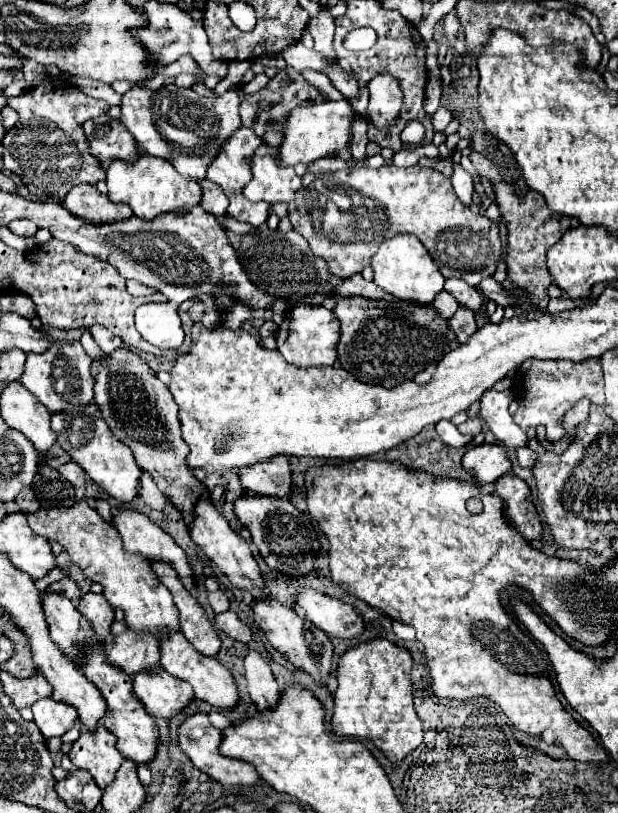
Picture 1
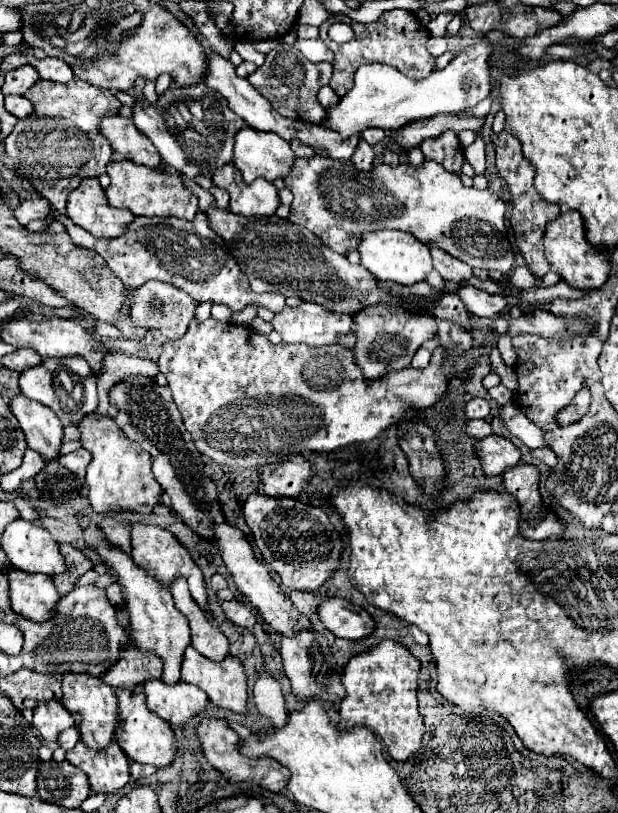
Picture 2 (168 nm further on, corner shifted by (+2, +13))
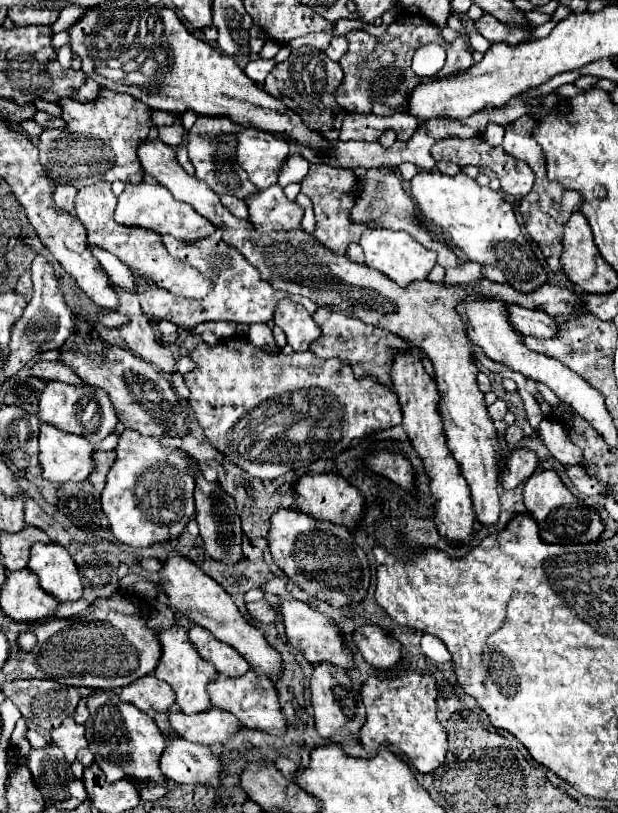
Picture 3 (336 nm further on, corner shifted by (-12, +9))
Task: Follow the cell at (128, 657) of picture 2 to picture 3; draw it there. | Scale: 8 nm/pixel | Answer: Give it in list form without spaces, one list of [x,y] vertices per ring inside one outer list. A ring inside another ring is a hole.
[[[153,674],[143,676],[143,680],[137,680],[135,684],[129,684],[121,690],[119,698],[127,704],[137,706],[143,712],[169,712],[173,706],[175,694],[171,692],[169,684],[163,684]]]

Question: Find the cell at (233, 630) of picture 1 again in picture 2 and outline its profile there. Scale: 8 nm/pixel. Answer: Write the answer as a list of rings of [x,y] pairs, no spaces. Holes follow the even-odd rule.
[[[227,600],[227,602],[221,602],[221,608],[223,608],[225,616],[227,616],[233,624],[237,624],[237,626],[241,626],[241,628],[247,628],[247,630],[253,630],[253,626],[255,626],[255,616],[253,616],[253,612],[247,610],[241,602],[237,602],[237,600]]]

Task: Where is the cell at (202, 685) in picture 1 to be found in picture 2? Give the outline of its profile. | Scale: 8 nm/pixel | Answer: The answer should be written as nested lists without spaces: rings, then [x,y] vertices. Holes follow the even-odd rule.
[[[189,644],[185,648],[185,658],[181,664],[181,680],[199,686],[209,696],[209,700],[219,708],[227,708],[227,710],[233,710],[237,714],[247,712],[247,676],[245,676],[245,670],[243,670],[239,658],[227,656],[221,662],[213,662],[209,658],[205,658],[203,654],[199,654]]]

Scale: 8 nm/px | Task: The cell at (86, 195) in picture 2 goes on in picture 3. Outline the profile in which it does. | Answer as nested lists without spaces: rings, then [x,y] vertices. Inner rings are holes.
[[[97,182],[91,186],[85,186],[77,192],[75,198],[75,216],[85,224],[87,228],[87,238],[89,244],[103,248],[111,254],[115,254],[125,266],[129,266],[133,272],[137,272],[145,282],[169,290],[175,296],[183,296],[183,298],[205,298],[213,286],[215,280],[209,276],[203,276],[199,270],[195,270],[193,266],[189,266],[183,260],[173,258],[163,242],[161,236],[155,232],[147,232],[145,228],[119,228],[119,224],[115,224],[113,220],[113,210],[115,210],[115,194],[111,192],[111,184],[109,182]]]

